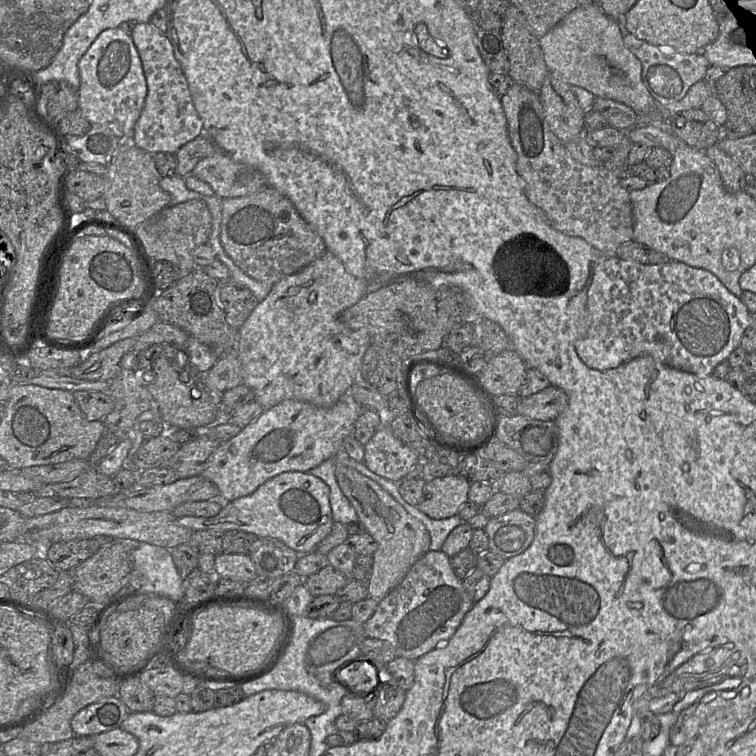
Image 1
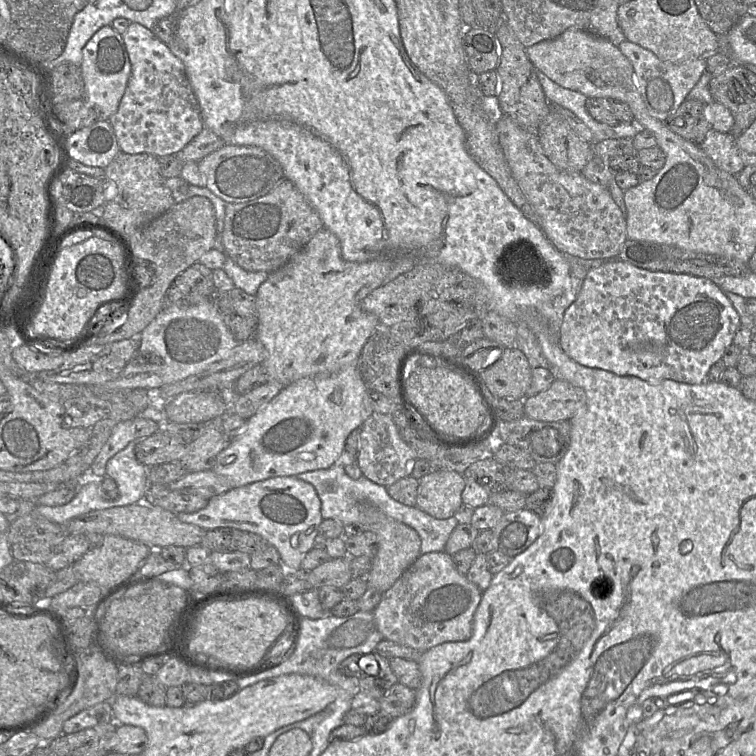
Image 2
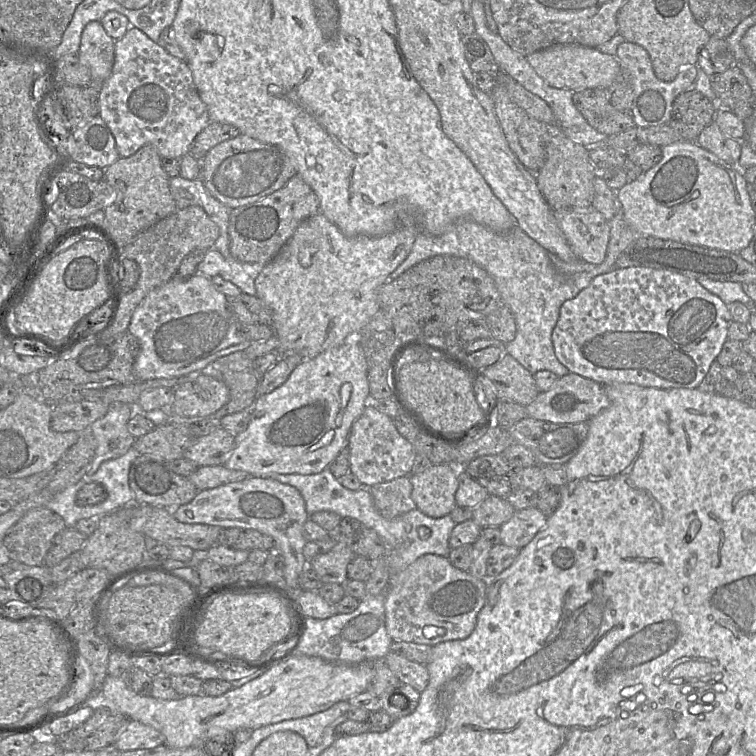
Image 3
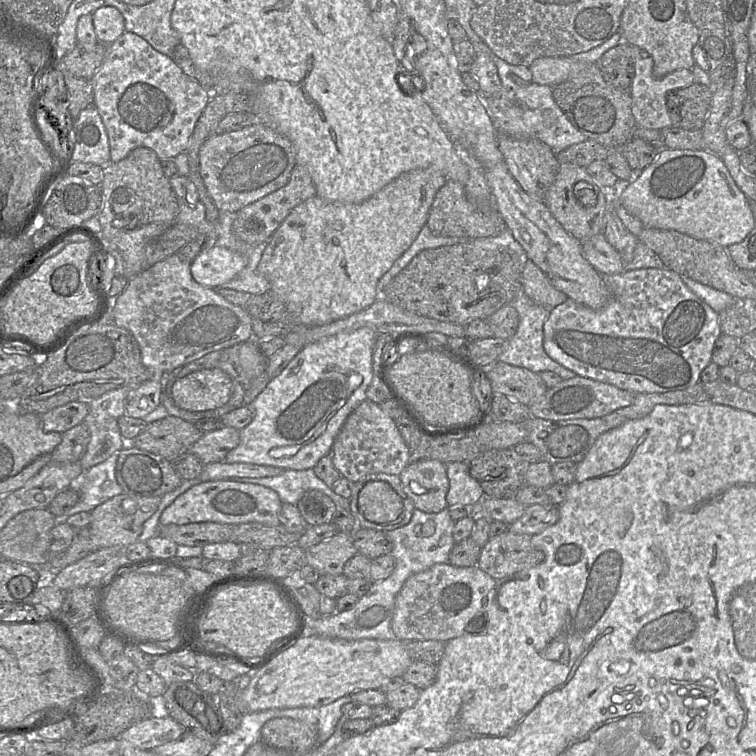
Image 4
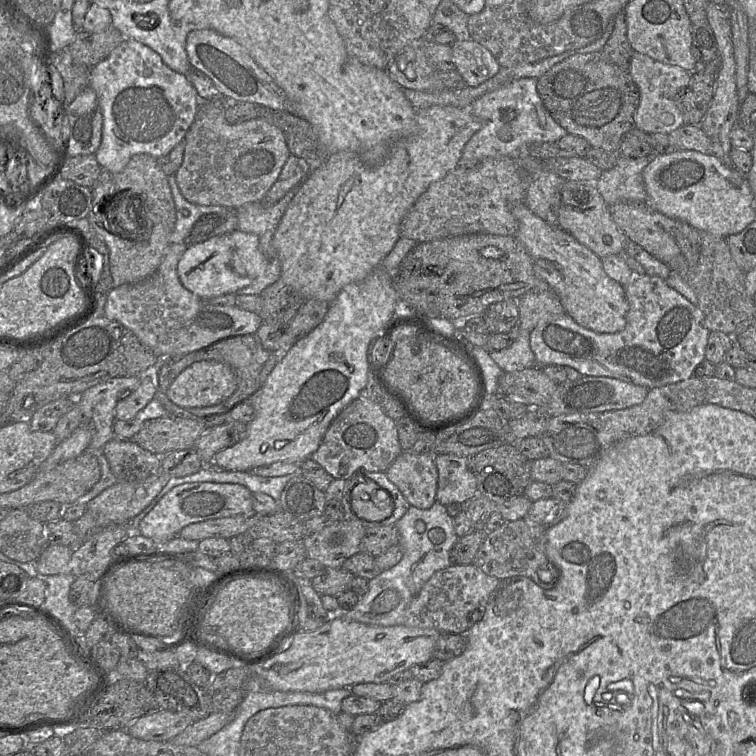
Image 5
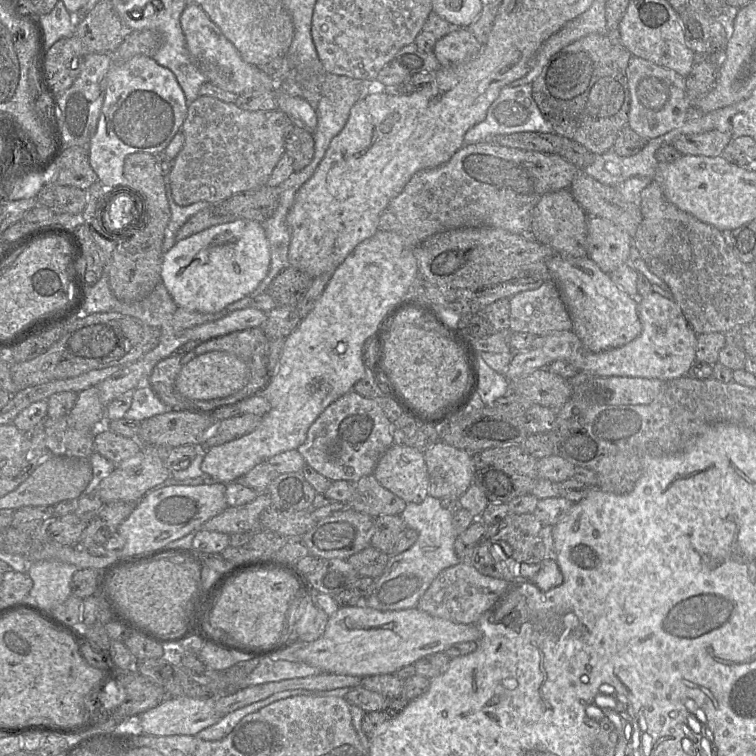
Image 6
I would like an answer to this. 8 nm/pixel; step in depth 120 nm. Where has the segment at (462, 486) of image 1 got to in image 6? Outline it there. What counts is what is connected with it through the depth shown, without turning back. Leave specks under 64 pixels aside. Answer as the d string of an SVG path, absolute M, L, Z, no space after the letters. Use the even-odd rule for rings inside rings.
M393 443L378 460L372 475L406 503L421 503L428 496L424 454L413 446Z

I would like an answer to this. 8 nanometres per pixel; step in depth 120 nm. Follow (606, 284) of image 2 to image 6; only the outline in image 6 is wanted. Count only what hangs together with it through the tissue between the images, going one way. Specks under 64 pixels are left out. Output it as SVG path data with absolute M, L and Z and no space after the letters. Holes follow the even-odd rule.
M652 292L638 299L638 314L642 324L641 334L624 346L600 353L587 350L573 331L538 336L530 349L514 352L505 377L509 381L517 381L536 370L547 368L557 360L569 362L579 372L587 373L590 377L639 377L672 381L685 376L696 361L698 335L688 324L677 303Z

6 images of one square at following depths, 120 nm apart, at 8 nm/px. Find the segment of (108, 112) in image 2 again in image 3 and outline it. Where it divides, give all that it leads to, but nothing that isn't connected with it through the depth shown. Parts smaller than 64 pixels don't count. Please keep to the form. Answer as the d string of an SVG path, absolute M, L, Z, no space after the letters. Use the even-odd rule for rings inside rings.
M91 21L84 27L78 56L81 62L90 69L92 85L100 87L111 75L114 64L114 48L115 40L106 33L100 21Z

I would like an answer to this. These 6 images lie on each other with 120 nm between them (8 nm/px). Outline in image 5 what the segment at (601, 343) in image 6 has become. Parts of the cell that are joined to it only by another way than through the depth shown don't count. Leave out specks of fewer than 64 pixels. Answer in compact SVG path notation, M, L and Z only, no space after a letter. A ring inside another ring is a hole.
M525 202L514 205L512 213L518 223L515 237L529 254L536 275L559 297L566 314L597 333L622 331L629 310L625 288L606 274L601 258L558 225L536 216Z

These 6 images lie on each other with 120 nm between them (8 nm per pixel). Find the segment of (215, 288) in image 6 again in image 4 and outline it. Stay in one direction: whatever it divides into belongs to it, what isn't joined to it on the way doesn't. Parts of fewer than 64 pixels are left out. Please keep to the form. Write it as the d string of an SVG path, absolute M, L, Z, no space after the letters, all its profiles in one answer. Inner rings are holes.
M221 246L202 251L191 263L194 281L207 288L217 288L234 279L246 266L246 258Z

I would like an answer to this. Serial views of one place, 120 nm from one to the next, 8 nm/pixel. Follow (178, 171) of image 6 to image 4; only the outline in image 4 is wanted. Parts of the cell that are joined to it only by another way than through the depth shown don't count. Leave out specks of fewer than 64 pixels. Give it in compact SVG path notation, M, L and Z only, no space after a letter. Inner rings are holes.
M264 124L211 135L199 151L203 183L219 211L238 212L287 184L296 165L291 141Z

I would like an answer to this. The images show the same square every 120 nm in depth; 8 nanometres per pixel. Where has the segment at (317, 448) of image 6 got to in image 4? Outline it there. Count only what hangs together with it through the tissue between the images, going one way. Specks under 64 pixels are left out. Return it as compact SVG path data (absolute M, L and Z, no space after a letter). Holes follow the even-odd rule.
M371 400L362 401L346 418L331 447L331 459L342 477L356 482L372 473L399 475L409 464L410 449L394 420Z

